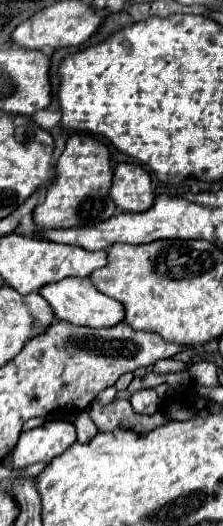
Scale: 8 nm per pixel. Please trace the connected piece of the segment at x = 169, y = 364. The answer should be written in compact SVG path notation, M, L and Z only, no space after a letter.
M165 358L165 360L159 360L159 362L155 362L153 364L153 370L157 372L157 374L167 374L167 372L181 372L181 370L188 370L188 365L173 360L173 358Z

